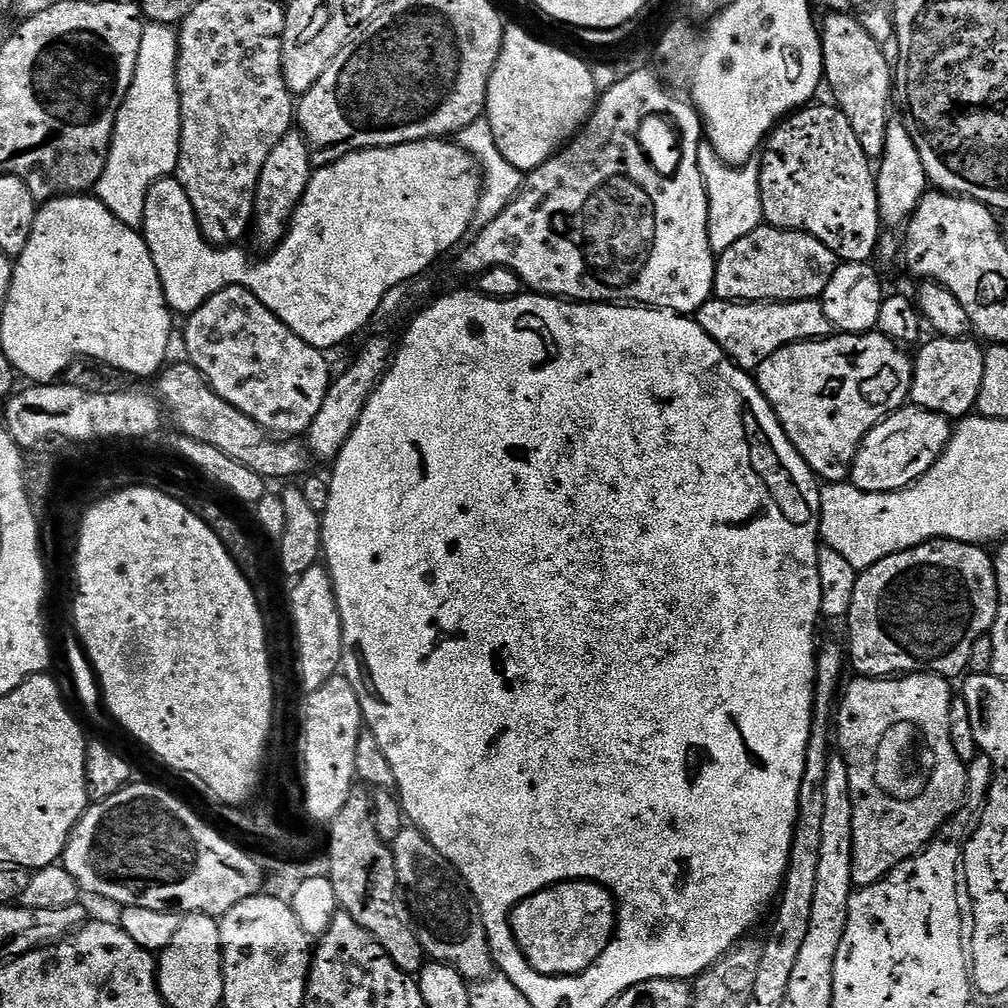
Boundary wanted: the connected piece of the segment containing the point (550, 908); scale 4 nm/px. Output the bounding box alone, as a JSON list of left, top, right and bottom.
[508,882,617,978]

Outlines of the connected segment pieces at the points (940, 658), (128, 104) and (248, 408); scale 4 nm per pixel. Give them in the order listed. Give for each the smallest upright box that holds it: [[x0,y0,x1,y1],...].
[[846,540,1000,678],[94,24,181,229],[185,286,330,438]]

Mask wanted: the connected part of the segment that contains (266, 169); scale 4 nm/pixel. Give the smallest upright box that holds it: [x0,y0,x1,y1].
[250,130,313,250]

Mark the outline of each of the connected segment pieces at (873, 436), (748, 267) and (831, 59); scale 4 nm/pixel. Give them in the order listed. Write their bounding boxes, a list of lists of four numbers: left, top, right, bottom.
[[850,406,954,492],[712,226,838,302],[819,12,894,161]]

